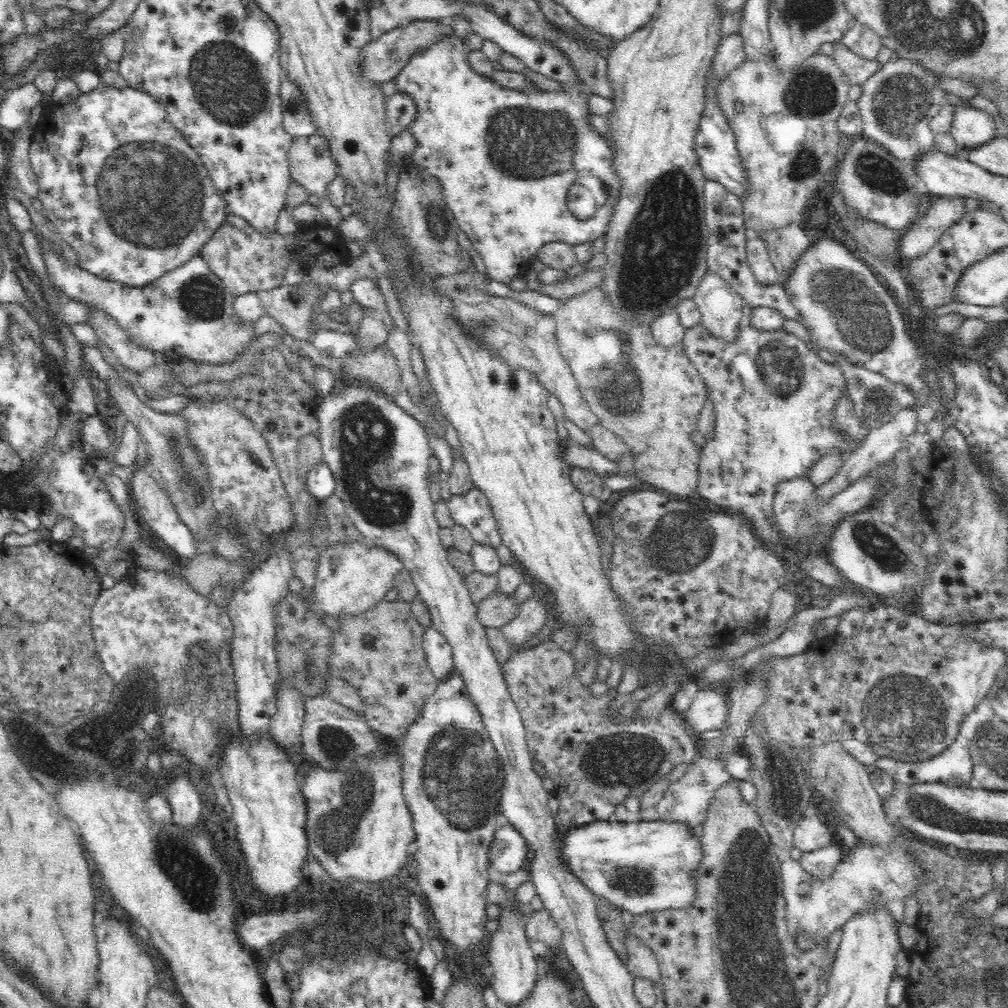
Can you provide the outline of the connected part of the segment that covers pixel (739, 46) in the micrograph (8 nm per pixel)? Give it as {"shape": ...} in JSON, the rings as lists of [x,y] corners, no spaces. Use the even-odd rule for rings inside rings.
{"shape":[[[740,33],[725,34],[710,70],[711,78],[722,78],[730,69],[738,66],[745,58],[746,43]]]}

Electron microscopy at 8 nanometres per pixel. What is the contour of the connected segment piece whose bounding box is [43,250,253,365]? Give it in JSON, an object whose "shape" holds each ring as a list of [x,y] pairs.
{"shape":[[[46,250],[43,252],[46,266],[56,279],[56,285],[60,285],[66,299],[82,301],[91,310],[97,310],[110,319],[116,321],[116,325],[126,332],[133,344],[142,347],[152,354],[168,354],[171,351],[186,356],[198,363],[220,365],[231,362],[237,353],[240,353],[253,335],[253,328],[240,327],[234,322],[232,314],[233,300],[235,296],[226,287],[224,281],[210,268],[208,261],[200,255],[194,256],[177,266],[167,270],[159,279],[140,288],[132,288],[127,285],[102,279],[90,274],[79,266],[70,266],[65,260],[61,260],[55,252]]]}

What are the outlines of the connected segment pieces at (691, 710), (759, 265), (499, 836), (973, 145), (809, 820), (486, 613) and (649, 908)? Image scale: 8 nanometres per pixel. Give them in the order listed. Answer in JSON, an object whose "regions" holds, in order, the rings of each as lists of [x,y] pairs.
{"regions":[[[[701,687],[686,712],[688,728],[697,736],[710,730],[724,730],[729,718],[729,701],[726,695]]],[[[748,233],[745,242],[746,264],[754,278],[762,284],[778,282],[777,271],[767,258],[764,243],[754,235]]],[[[512,822],[497,829],[490,858],[494,868],[498,869],[500,877],[527,867],[526,856],[528,856],[528,852],[529,845],[526,838]]],[[[969,102],[956,112],[954,119],[950,134],[955,138],[957,145],[954,155],[959,159],[968,159],[968,152],[982,148],[999,136],[996,117],[973,108]]],[[[812,810],[805,814],[793,831],[793,845],[803,852],[822,848],[835,839]]],[[[499,588],[478,604],[478,617],[485,627],[494,627],[499,630],[520,616],[522,604],[522,600],[518,598],[518,592],[506,593]]],[[[649,816],[644,821],[633,822],[596,821],[570,832],[564,838],[564,857],[575,870],[575,874],[597,896],[607,898],[615,907],[636,916],[666,910],[682,911],[692,908],[698,902],[699,873],[703,870],[703,838],[688,822],[660,820]]]]}

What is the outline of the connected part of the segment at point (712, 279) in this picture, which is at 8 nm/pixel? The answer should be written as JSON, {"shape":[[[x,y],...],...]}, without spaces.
{"shape":[[[707,272],[693,300],[697,305],[696,311],[702,315],[701,326],[712,337],[732,347],[740,343],[745,320],[742,295],[719,276]]]}

